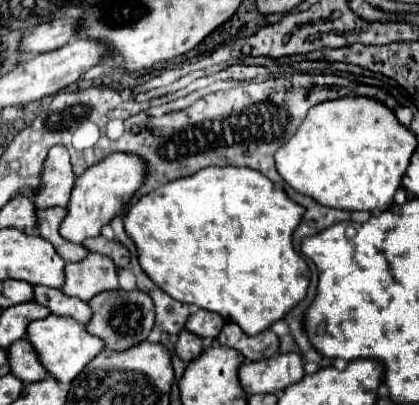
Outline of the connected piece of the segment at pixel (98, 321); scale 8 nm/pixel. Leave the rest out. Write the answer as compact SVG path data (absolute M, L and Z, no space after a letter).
M142 290L100 292L88 302L88 306L92 308L92 318L86 324L86 330L90 334L98 336L100 340L104 340L106 348L110 348L110 350L120 352L120 350L132 348L132 346L144 342L154 328L154 304L152 304L152 298Z

